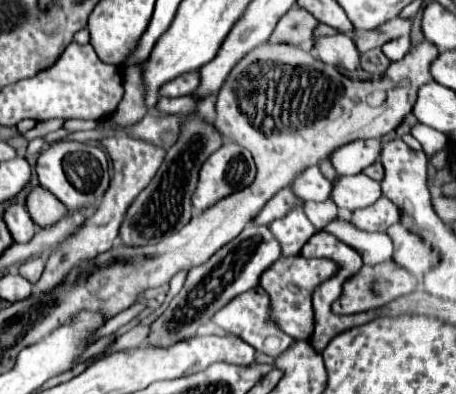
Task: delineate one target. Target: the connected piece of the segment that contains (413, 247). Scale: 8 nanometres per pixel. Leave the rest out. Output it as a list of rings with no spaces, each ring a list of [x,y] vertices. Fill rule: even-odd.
[[[401,224],[391,226],[387,230],[387,234],[393,236],[393,240],[395,240],[393,244],[397,244],[395,262],[401,268],[409,270],[411,274],[421,276],[427,270],[427,266],[435,260],[435,256],[431,256],[431,250],[427,248],[427,244],[419,236],[407,232]]]

